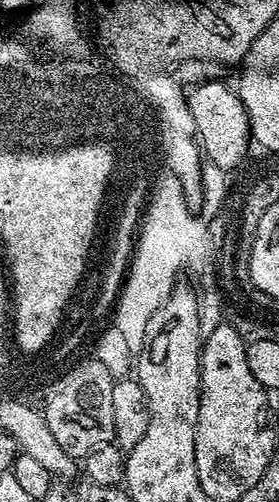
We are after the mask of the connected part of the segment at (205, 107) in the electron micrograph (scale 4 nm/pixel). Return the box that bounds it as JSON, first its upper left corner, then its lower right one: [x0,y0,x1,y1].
[187,78,253,168]

